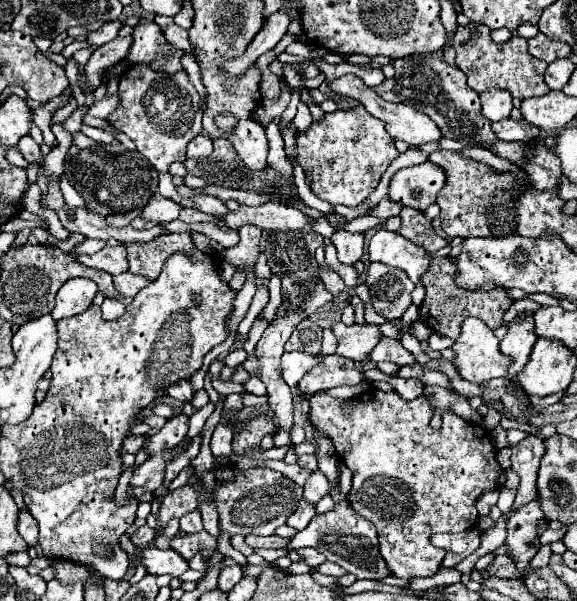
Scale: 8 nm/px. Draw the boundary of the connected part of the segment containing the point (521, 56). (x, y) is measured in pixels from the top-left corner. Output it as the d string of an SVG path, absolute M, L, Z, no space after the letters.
M471 22L466 26L458 26L452 42L456 50L455 64L467 74L467 84L477 94L485 90L507 90L513 98L527 100L533 96L543 96L549 92L549 86L543 82L543 72L547 64L543 60L531 58L527 54L527 40L513 34L511 40L495 44L491 40L491 28Z

